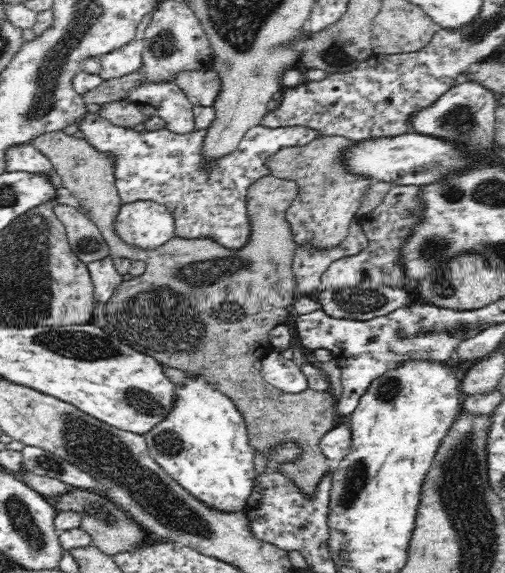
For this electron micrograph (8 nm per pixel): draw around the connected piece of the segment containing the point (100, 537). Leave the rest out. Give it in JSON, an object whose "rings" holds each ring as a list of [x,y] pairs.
{"rings":[[[80,488],[71,492],[72,494],[70,495],[66,494],[56,499],[55,509],[57,511],[74,511],[80,514],[80,528],[90,535],[93,544],[105,554],[114,557],[117,553],[137,548],[144,543],[148,531],[143,529],[134,519],[101,492]]]}

